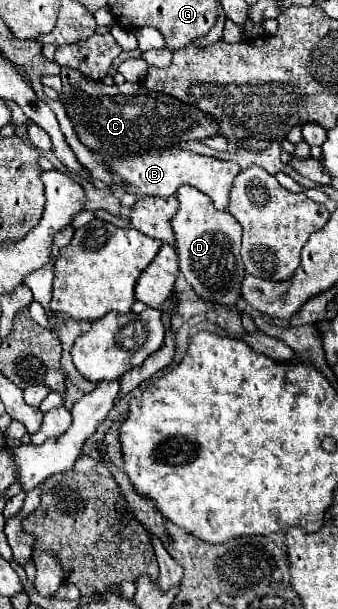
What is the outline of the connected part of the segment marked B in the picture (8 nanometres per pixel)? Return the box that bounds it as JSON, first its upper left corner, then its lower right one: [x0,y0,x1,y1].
[107,148,241,210]

